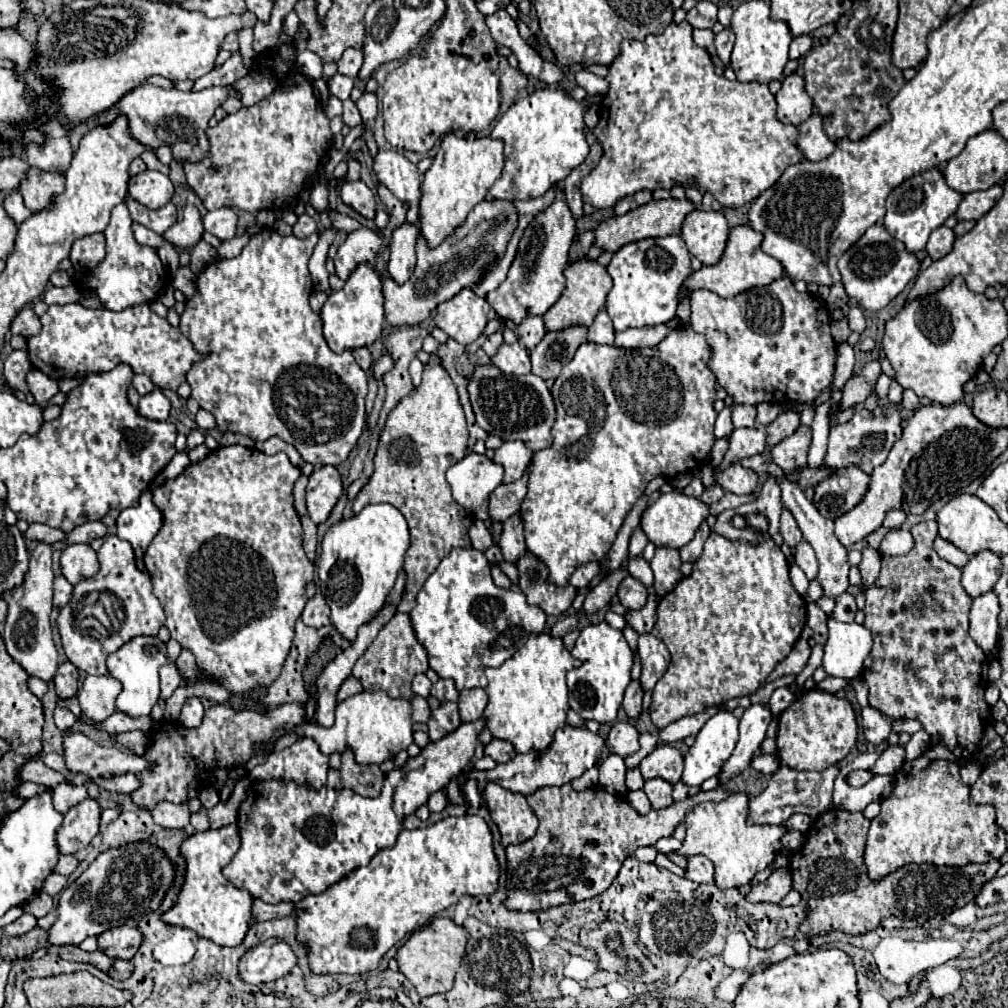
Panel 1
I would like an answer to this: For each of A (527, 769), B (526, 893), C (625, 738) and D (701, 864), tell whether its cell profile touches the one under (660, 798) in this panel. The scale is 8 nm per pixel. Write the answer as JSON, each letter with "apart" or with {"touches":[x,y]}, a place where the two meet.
{"A":"apart","B":{"touches":[663,807]},"C":"apart","D":"apart"}

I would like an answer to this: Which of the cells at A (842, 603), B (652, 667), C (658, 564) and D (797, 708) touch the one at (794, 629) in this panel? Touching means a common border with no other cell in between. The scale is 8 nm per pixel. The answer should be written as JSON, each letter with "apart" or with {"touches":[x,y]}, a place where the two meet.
{"A":"apart","B":{"touches":[668,653]},"C":{"touches":[671,589]},"D":"apart"}

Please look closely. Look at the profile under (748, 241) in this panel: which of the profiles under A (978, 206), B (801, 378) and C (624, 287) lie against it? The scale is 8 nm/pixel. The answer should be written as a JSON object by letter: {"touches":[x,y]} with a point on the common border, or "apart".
{"A":"apart","B":{"touches":[737,293]},"C":{"touches":[680,286]}}

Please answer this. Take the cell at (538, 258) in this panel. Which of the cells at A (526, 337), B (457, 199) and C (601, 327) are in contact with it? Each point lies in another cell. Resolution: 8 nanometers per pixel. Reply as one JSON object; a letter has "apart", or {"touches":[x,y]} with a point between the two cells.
{"A":{"touches":[530,316]},"B":"apart","C":"apart"}

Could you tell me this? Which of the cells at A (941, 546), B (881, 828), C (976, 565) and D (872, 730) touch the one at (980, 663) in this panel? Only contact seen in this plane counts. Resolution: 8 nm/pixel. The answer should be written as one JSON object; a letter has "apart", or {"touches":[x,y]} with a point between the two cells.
{"A":{"touches":[942,556]},"B":{"touches":[951,752]},"C":{"touches":[962,586]},"D":{"touches":[877,709]}}

